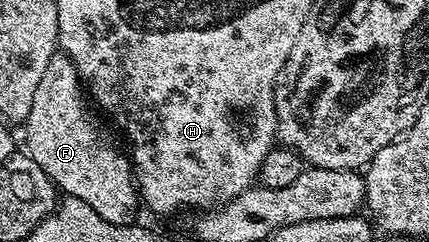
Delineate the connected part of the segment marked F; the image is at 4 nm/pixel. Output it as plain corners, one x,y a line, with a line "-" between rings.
55,52
52,60
48,60
48,68
44,68
36,96
32,96
32,112
28,112
24,123
25,153
44,168
65,197
84,200
84,204
88,204
96,216
104,216
108,224
135,225
139,221
140,199
132,163
106,139
97,117
72,60

